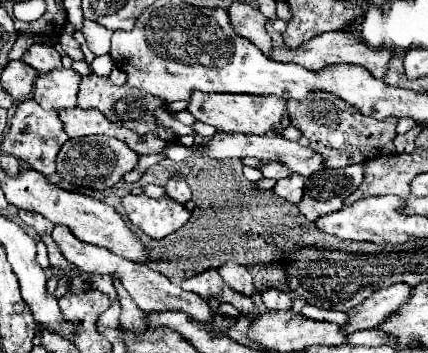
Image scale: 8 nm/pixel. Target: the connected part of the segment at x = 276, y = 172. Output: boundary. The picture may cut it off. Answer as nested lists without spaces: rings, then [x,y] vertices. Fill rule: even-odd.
[[[263,160],[261,166],[259,166],[259,170],[263,172],[265,178],[275,178],[275,180],[285,178],[287,174],[291,174],[283,164],[279,164],[279,162],[269,162],[269,160]]]

